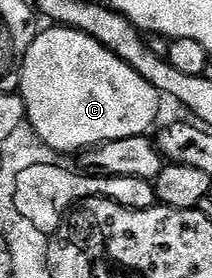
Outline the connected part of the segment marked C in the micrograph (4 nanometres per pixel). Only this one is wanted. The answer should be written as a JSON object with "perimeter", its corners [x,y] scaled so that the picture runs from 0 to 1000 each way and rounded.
{"perimeter":[[[283,86],[231,104],[250,108],[198,104],[156,140],[90,313],[127,435],[189,496],[241,536],[330,561],[472,511],[703,482],[769,371],[741,320],[425,122]]]}

